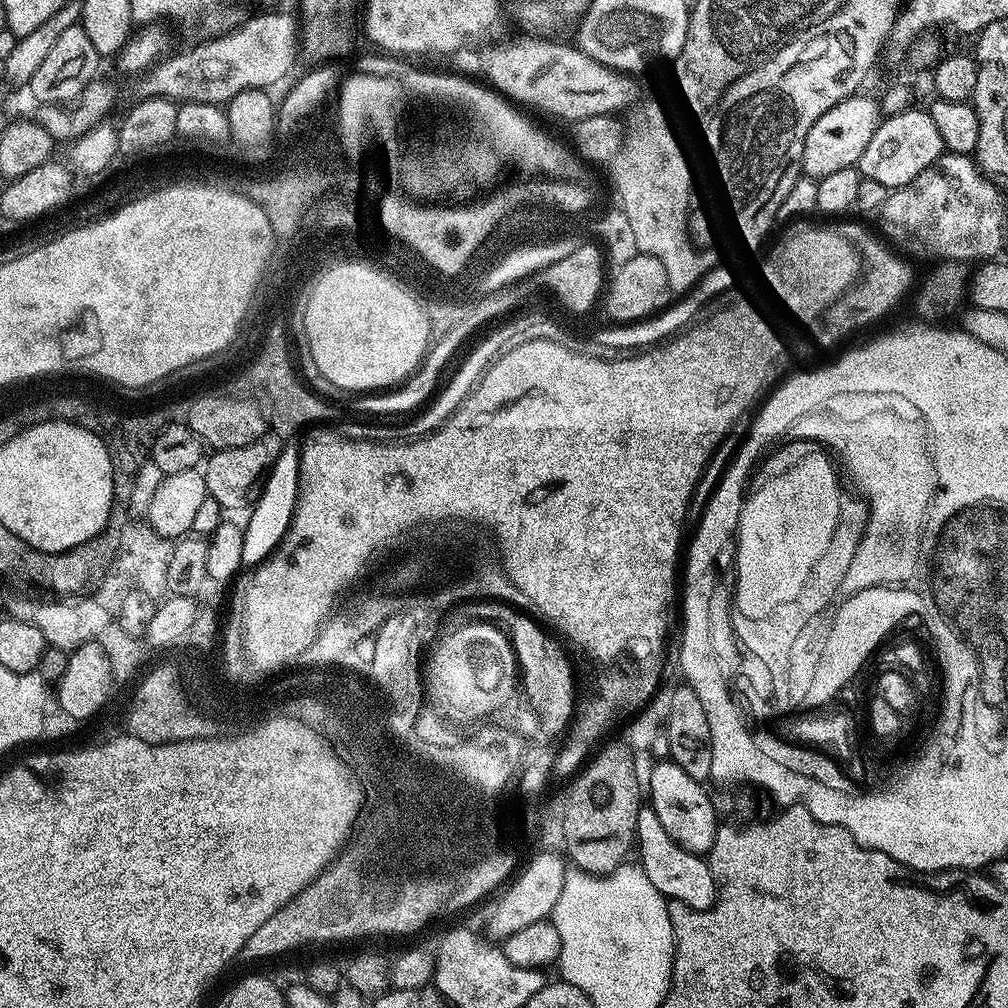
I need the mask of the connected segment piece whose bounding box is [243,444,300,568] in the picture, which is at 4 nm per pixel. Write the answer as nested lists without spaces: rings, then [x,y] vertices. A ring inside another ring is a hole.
[[[288,444],[275,457],[262,486],[262,491],[251,509],[248,524],[244,526],[243,562],[253,568],[267,560],[273,550],[279,547],[296,510],[297,490],[300,486],[300,451],[297,445]]]

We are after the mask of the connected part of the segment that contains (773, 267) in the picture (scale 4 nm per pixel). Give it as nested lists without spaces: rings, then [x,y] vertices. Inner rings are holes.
[[[796,224],[769,250],[758,270],[764,273],[768,292],[784,296],[784,304],[796,316],[811,316],[816,320],[856,283],[862,261],[857,245],[853,241],[851,244],[842,233],[824,224]]]

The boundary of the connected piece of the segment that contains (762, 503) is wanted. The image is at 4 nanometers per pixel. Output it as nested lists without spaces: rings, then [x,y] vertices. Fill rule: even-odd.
[[[815,439],[790,440],[781,443],[772,454],[751,477],[750,491],[740,507],[740,523],[734,537],[734,591],[740,595],[740,608],[744,608],[748,616],[752,616],[752,612],[768,612],[768,608],[780,604],[780,600],[792,600],[800,580],[808,584],[808,576],[826,574],[826,570],[834,570],[834,564],[850,564],[856,548],[852,542],[836,544],[836,527],[840,524],[840,484],[836,481],[833,457],[824,444]]]

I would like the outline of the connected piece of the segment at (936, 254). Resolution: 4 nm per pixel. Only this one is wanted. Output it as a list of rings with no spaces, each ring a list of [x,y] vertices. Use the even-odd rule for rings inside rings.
[[[945,151],[926,170],[922,170],[922,174],[918,174],[918,178],[914,178],[912,184],[906,185],[905,188],[891,189],[886,202],[882,202],[882,206],[878,210],[878,216],[880,216],[880,228],[884,231],[883,239],[885,241],[893,240],[897,244],[897,246],[895,245],[897,249],[905,248],[912,256],[933,256],[932,260],[936,262],[944,260],[987,262],[1001,255],[1000,247],[1004,244],[1004,204],[1006,204],[1006,200],[1000,195],[999,188],[980,171],[979,164],[971,155],[959,156],[957,152]]]

